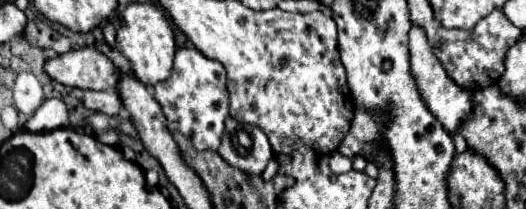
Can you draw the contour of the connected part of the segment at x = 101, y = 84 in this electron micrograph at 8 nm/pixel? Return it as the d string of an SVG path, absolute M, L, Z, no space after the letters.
M80 48L80 50L70 50L68 54L62 54L62 56L56 56L56 58L50 58L46 64L44 64L44 70L46 74L68 86L68 88L80 88L80 90L96 90L96 92L102 92L102 90L116 90L118 88L118 82L120 82L120 70L110 62L110 58L106 54L102 54L98 48Z

